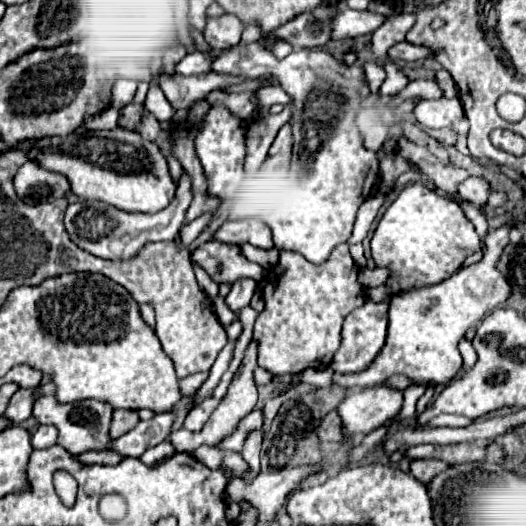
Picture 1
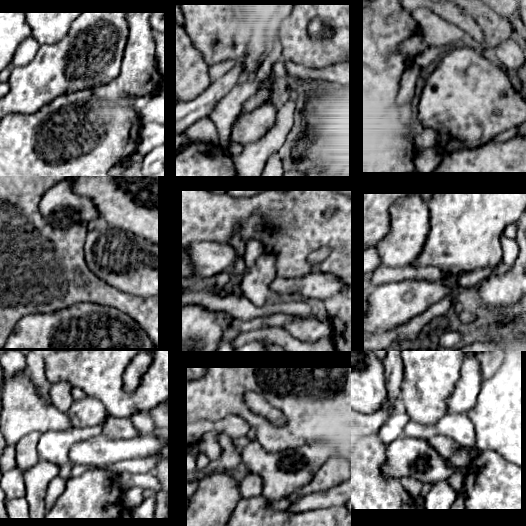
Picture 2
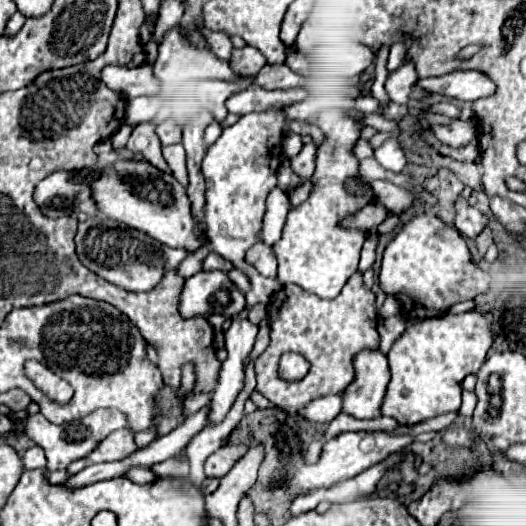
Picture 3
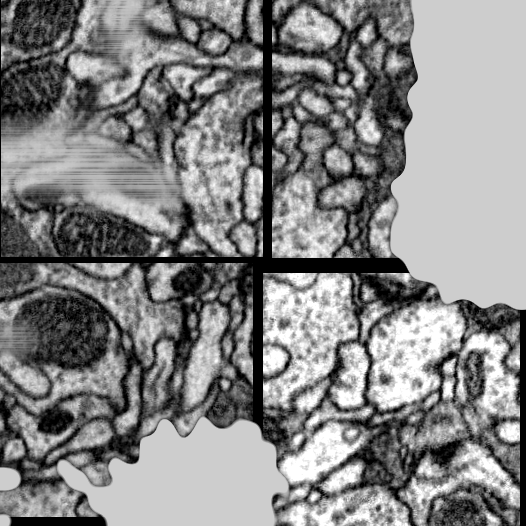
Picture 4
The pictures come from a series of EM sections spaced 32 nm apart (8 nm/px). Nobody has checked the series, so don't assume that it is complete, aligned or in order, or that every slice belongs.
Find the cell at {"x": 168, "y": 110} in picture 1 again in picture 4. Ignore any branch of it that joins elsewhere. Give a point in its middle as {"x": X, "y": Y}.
{"x": 138, "y": 120}

